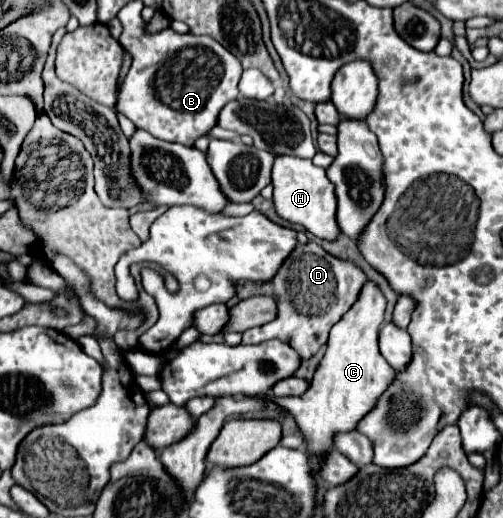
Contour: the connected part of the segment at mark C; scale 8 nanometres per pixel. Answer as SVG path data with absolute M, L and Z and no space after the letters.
M371 279L365 281L355 305L333 325L327 341L327 351L309 383L309 389L299 397L273 397L277 405L291 411L299 429L303 431L307 451L313 459L319 459L333 447L333 435L337 431L353 431L357 421L373 409L377 397L387 389L393 379L393 369L379 353L377 333L383 323L387 299L379 285Z

